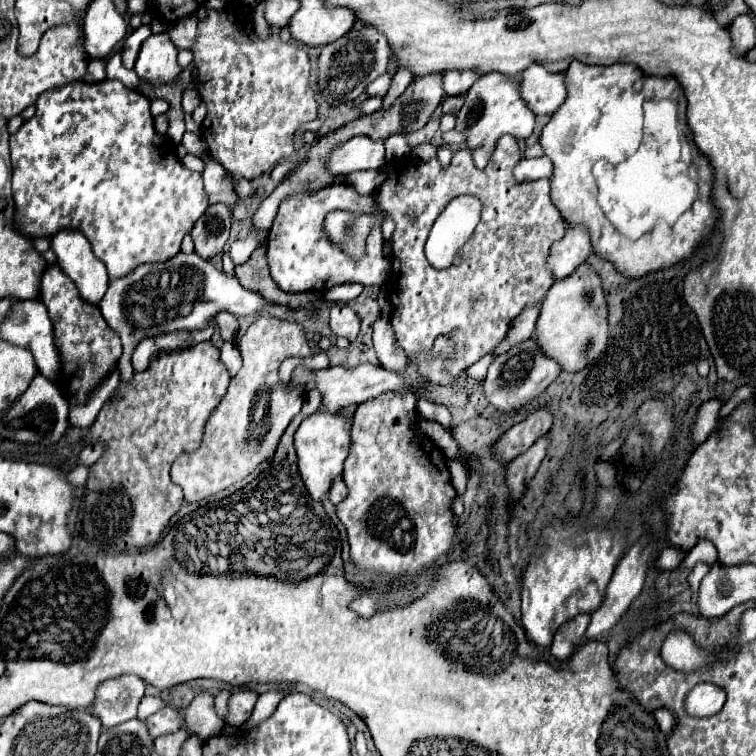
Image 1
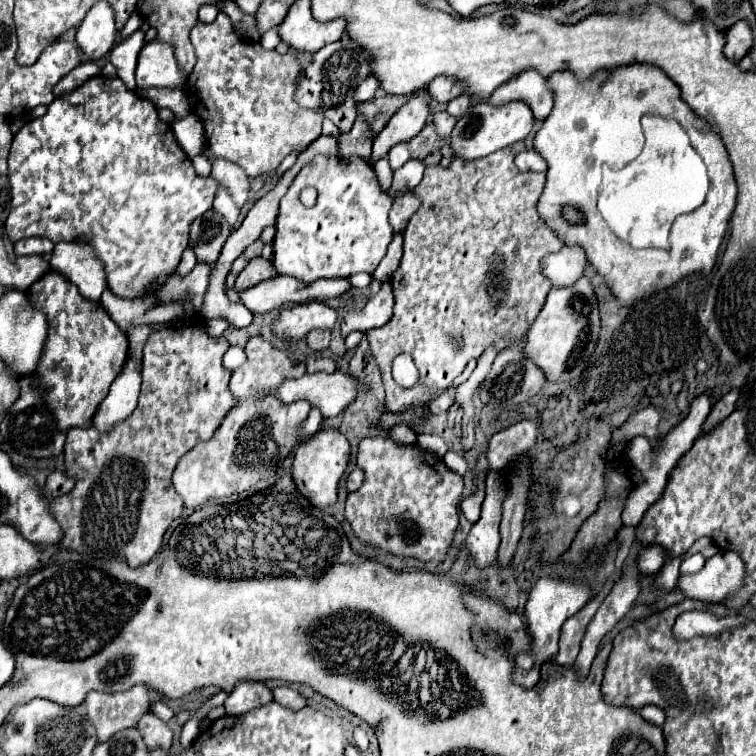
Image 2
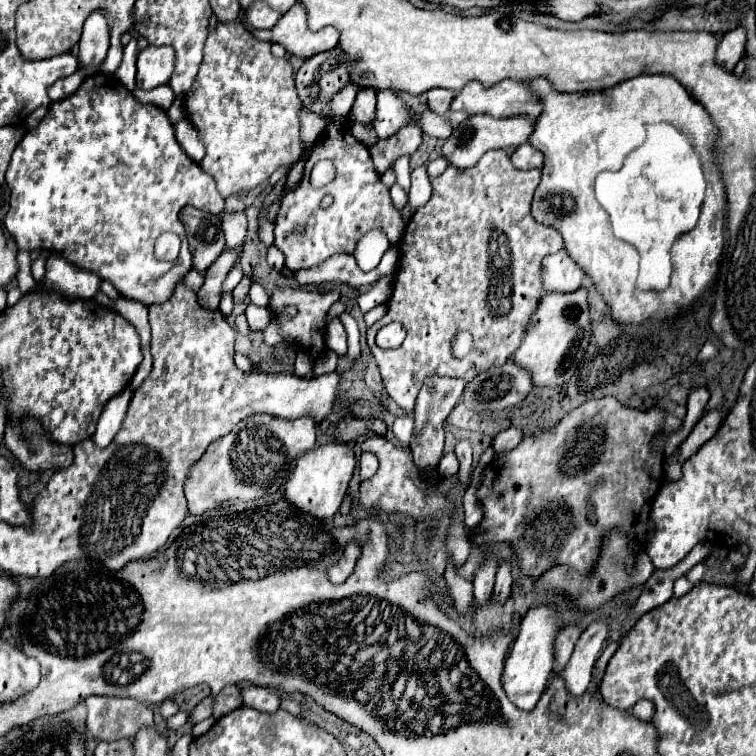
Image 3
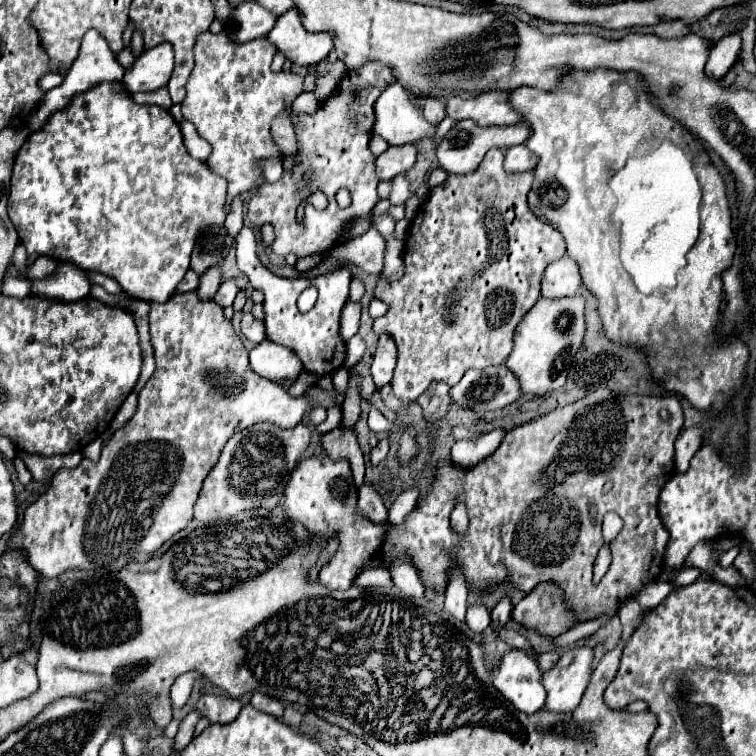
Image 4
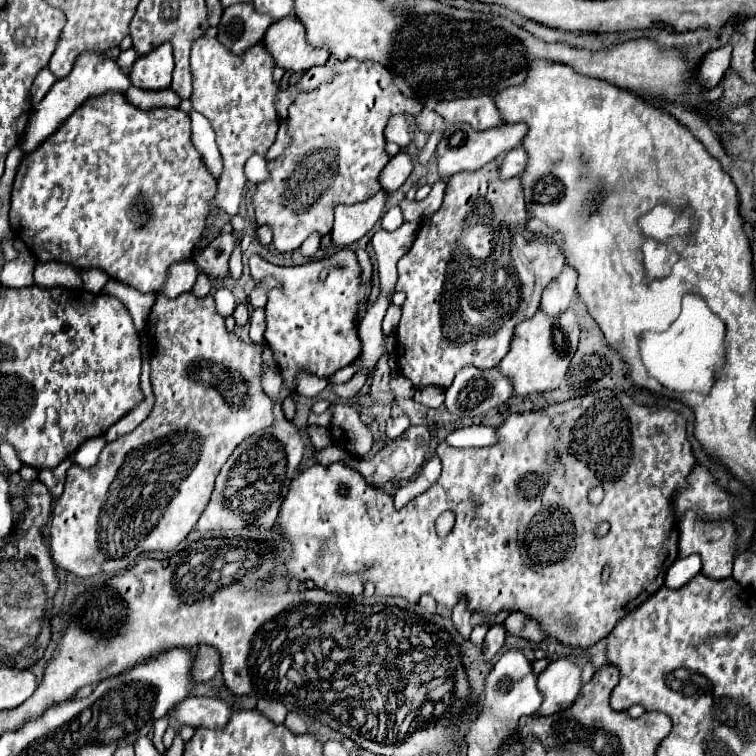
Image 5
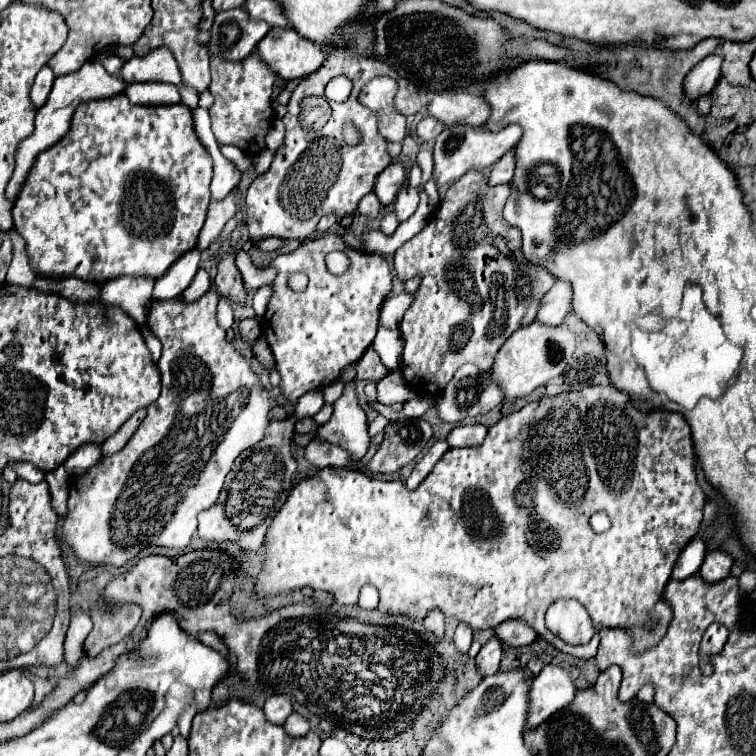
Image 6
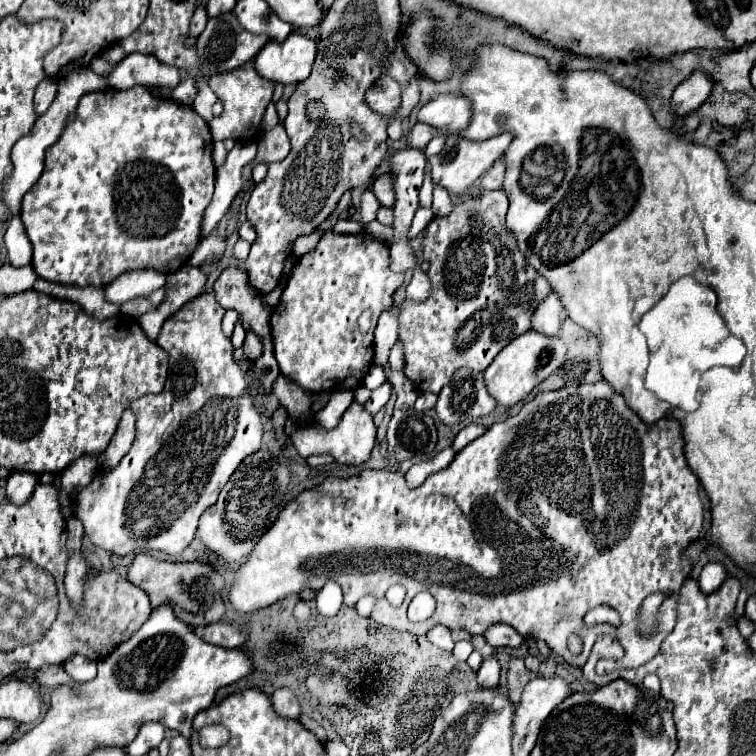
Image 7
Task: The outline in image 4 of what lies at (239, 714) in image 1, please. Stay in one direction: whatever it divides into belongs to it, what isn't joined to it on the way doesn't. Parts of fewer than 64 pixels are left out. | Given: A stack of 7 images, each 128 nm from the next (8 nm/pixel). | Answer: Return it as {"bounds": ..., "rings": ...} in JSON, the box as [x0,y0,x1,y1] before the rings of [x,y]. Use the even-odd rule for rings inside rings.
{"bounds":[250,692,284,718],"rings":[[[252,692],[250,704],[252,704],[256,710],[266,712],[266,714],[272,714],[272,716],[276,716],[276,718],[280,718],[282,712],[284,712],[284,706],[282,706],[280,700],[270,698],[270,696],[264,696],[264,694],[260,694],[260,692]]]}

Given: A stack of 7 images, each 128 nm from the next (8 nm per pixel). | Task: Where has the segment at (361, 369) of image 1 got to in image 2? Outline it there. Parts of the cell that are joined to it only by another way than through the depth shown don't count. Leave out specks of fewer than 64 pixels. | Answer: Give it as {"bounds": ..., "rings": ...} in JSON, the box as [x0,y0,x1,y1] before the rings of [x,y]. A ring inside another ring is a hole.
{"bounds":[278,372,360,418],"rings":[[[314,372],[304,374],[302,378],[284,380],[278,388],[278,398],[284,404],[296,402],[300,398],[308,400],[312,406],[322,410],[324,418],[338,416],[350,402],[358,396],[360,380],[346,372]]]}

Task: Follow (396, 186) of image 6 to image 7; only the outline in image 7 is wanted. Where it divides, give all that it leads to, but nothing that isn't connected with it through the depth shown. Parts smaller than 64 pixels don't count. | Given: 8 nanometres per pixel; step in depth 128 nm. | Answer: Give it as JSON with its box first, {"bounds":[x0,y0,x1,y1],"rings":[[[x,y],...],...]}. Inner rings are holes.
{"bounds":[372,174,394,206],"rings":[[[382,174],[374,180],[372,192],[382,206],[394,206],[394,178],[392,174]]]}

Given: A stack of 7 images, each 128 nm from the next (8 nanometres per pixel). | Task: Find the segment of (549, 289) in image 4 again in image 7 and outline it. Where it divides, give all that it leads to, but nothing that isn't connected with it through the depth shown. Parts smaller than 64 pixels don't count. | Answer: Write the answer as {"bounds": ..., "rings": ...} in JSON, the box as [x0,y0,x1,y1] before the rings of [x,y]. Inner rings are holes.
{"bounds":[532,292,564,336],"rings":[[[550,292],[536,308],[532,316],[532,328],[546,336],[554,336],[560,330],[562,316],[564,316],[564,306],[562,306],[560,296],[556,292]]]}

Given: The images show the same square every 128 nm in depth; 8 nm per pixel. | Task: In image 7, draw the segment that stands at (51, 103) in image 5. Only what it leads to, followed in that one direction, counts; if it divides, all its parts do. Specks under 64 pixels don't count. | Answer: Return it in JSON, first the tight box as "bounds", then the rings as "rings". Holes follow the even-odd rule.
{"bounds":[4,66,110,214],"rings":[[[80,66],[80,68],[72,68],[60,82],[58,82],[58,94],[52,102],[52,106],[42,114],[38,116],[36,124],[32,126],[32,130],[20,138],[14,148],[12,148],[12,164],[14,164],[14,172],[12,176],[6,180],[4,184],[4,202],[6,206],[12,210],[12,214],[18,214],[20,212],[20,200],[22,196],[28,192],[28,188],[32,188],[32,184],[40,178],[40,172],[44,168],[44,152],[46,148],[50,148],[56,138],[60,138],[60,134],[64,132],[64,126],[68,124],[68,118],[72,116],[76,104],[80,102],[80,96],[88,94],[88,92],[100,92],[100,90],[106,90],[110,88],[106,76],[100,76],[96,74],[90,66]]]}

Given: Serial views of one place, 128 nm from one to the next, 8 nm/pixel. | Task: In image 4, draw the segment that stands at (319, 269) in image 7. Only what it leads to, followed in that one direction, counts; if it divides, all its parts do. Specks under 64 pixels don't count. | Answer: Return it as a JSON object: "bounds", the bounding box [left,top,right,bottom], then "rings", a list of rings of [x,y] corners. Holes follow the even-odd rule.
{"bounds":[234,224,350,376],"rings":[[[248,224],[236,234],[234,240],[236,240],[236,260],[238,260],[240,272],[244,272],[248,276],[250,286],[254,290],[260,290],[266,296],[264,298],[266,336],[272,342],[294,350],[296,356],[302,360],[304,368],[312,374],[316,372],[318,376],[324,376],[324,374],[338,370],[346,356],[346,346],[338,336],[338,322],[340,322],[340,312],[348,300],[348,286],[350,286],[348,268],[340,268],[332,274],[318,276],[316,280],[306,280],[306,278],[288,280],[288,278],[280,278],[280,276],[272,274],[268,268],[262,266],[262,262],[256,256],[256,238]],[[308,286],[318,288],[318,300],[308,314],[302,314],[296,308],[296,300],[302,294],[302,290],[306,290]]]}

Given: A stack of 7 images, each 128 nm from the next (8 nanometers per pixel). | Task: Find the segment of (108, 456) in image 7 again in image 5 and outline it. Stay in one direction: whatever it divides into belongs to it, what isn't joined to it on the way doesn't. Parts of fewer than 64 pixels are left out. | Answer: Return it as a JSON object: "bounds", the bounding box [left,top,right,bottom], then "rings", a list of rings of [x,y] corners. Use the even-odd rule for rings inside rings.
{"bounds":[104,343,154,442],"rings":[[[145,343],[141,345],[142,351],[142,394],[144,394],[144,400],[142,400],[142,404],[138,404],[136,408],[132,408],[128,414],[124,414],[106,434],[104,434],[104,438],[108,440],[108,442],[112,442],[112,440],[116,440],[118,436],[122,436],[122,434],[128,434],[128,432],[132,432],[138,424],[140,424],[140,420],[144,420],[146,416],[148,416],[148,412],[152,410],[154,405],[154,395],[152,393],[151,383],[150,383],[150,356],[148,353],[148,346]]]}

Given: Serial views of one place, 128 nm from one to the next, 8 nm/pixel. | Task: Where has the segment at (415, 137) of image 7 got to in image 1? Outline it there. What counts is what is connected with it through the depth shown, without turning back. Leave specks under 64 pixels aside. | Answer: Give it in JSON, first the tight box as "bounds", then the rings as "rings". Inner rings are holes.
{"bounds":[444,70,478,96],"rings":[[[448,70],[444,72],[444,92],[446,96],[464,96],[478,78],[472,70]]]}

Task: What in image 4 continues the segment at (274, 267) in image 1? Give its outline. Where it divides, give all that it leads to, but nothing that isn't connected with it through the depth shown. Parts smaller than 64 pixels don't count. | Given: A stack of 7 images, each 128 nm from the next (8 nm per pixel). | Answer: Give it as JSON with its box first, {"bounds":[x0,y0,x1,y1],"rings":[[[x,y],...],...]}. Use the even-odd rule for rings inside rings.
{"bounds":[248,64,394,258],"rings":[[[366,64],[360,68],[360,72],[352,72],[352,76],[344,76],[340,88],[334,92],[332,98],[322,102],[314,116],[302,114],[302,130],[296,130],[298,134],[298,154],[296,154],[296,166],[292,172],[284,172],[282,178],[274,184],[262,184],[258,192],[252,196],[248,204],[248,218],[252,224],[262,226],[270,222],[276,230],[276,240],[272,244],[272,250],[278,256],[286,256],[290,252],[296,254],[296,258],[322,254],[330,248],[334,248],[346,226],[354,220],[360,220],[370,214],[370,210],[378,202],[378,176],[374,170],[376,156],[368,148],[368,140],[372,134],[372,122],[374,122],[374,102],[378,94],[394,82],[394,76],[390,76],[388,68],[380,68],[374,64]],[[346,188],[350,192],[350,206],[340,210],[334,194],[336,190]],[[322,190],[328,196],[328,206],[324,210],[316,210],[314,206],[304,206],[304,228],[296,224],[296,208],[314,192]]]}

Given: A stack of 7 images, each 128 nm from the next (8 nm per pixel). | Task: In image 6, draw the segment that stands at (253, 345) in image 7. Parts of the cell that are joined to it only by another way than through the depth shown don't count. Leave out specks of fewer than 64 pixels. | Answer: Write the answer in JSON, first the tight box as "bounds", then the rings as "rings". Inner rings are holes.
{"bounds":[238,318,260,342],"rings":[[[244,318],[244,320],[240,320],[238,330],[240,330],[240,334],[242,334],[242,338],[246,342],[254,342],[260,336],[260,318],[252,318],[252,320]]]}

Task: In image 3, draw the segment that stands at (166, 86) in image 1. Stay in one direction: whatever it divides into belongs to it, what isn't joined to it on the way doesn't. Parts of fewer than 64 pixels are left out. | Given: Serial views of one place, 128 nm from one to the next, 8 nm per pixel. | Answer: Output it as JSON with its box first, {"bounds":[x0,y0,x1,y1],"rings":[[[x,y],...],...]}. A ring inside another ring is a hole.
{"bounds":[136,46,176,90],"rings":[[[146,46],[138,54],[136,84],[144,90],[168,84],[174,74],[176,56],[168,46]]]}

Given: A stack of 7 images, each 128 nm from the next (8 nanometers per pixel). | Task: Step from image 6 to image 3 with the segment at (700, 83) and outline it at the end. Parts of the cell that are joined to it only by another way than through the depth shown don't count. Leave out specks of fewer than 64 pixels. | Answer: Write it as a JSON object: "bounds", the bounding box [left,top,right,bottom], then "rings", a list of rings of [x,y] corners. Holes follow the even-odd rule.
{"bounds":[718,28,746,70],"rings":[[[736,28],[732,32],[728,32],[722,42],[718,44],[718,62],[720,66],[724,66],[726,70],[732,70],[738,60],[744,56],[744,48],[746,48],[746,30],[744,28]]]}

